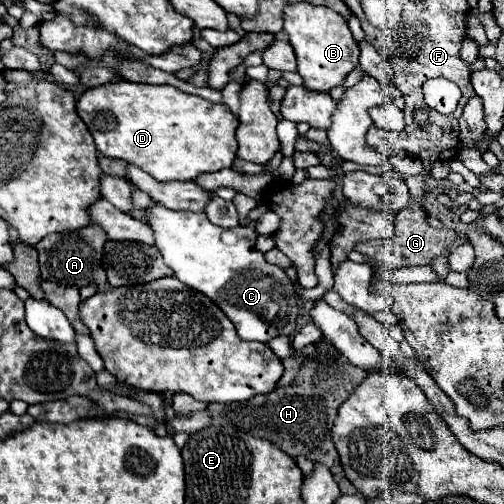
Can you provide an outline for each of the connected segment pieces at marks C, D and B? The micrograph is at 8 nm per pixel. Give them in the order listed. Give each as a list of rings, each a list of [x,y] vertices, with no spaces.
[[[151,207],[147,223],[153,227],[157,249],[161,251],[165,263],[175,271],[175,277],[187,287],[207,295],[213,303],[217,303],[221,311],[229,317],[229,321],[235,325],[241,339],[269,343],[273,337],[289,337],[297,329],[299,303],[295,283],[287,277],[285,269],[267,263],[265,255],[257,251],[255,227],[239,225],[235,229],[223,229],[213,225],[205,213],[173,211],[165,207]]]
[[[113,81],[103,87],[87,89],[77,101],[77,113],[91,131],[99,153],[109,159],[123,159],[141,167],[159,181],[191,181],[201,173],[213,173],[231,167],[237,151],[237,119],[227,105],[217,105],[197,95],[187,95],[171,85],[135,85],[131,81]]]
[[[309,3],[289,5],[285,9],[283,31],[289,35],[289,43],[297,55],[297,73],[303,77],[303,87],[309,91],[329,93],[359,65],[359,45],[353,41],[345,19],[327,7]]]

